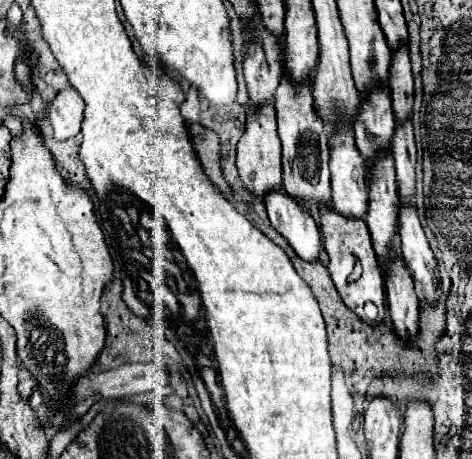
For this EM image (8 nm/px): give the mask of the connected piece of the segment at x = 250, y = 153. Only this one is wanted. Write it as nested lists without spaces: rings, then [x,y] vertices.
[[[271,103],[247,111],[245,133],[237,145],[237,169],[249,193],[253,193],[259,199],[263,199],[265,193],[283,187],[281,185],[281,141],[277,135],[275,107]]]

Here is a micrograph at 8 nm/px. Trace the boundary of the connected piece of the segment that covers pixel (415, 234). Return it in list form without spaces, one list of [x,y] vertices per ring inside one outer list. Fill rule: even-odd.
[[[399,203],[397,211],[397,233],[401,237],[403,259],[417,283],[421,283],[423,297],[433,301],[439,297],[439,269],[417,219],[413,203]]]

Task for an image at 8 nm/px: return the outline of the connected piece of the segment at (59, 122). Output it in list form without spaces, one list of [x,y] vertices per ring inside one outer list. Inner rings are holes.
[[[73,87],[63,89],[55,95],[55,99],[47,109],[47,117],[53,127],[53,137],[57,141],[79,135],[83,121],[83,107],[85,103],[81,101],[81,95]]]

